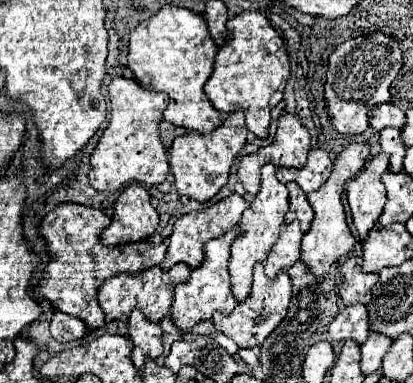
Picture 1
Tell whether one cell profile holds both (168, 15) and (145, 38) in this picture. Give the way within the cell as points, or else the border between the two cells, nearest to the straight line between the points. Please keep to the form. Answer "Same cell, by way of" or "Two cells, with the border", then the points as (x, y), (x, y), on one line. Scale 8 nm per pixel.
Same cell, by way of (147, 38)

